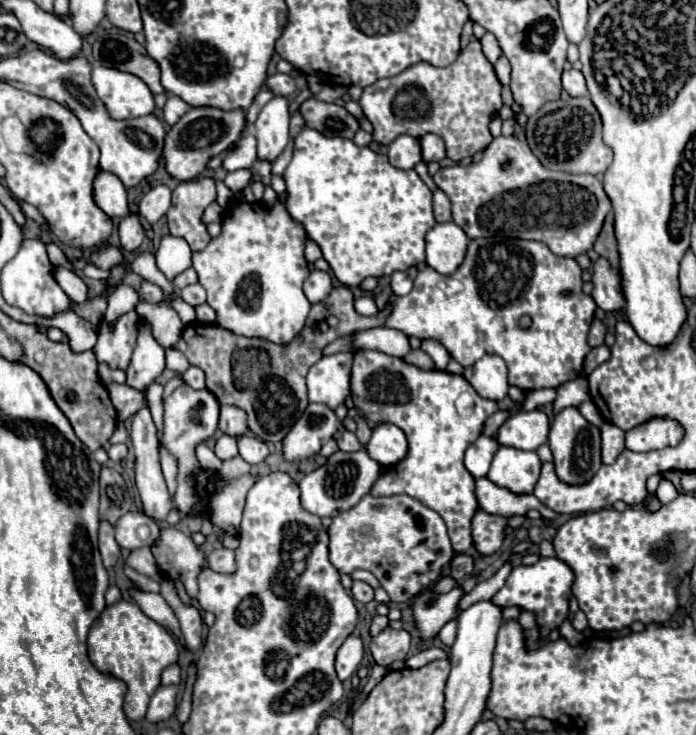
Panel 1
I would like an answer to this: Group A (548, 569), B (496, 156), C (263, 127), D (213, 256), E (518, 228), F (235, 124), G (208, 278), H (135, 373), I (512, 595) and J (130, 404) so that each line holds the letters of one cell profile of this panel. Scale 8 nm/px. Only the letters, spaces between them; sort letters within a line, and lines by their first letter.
A I
B E
C
D G
F
H
J

